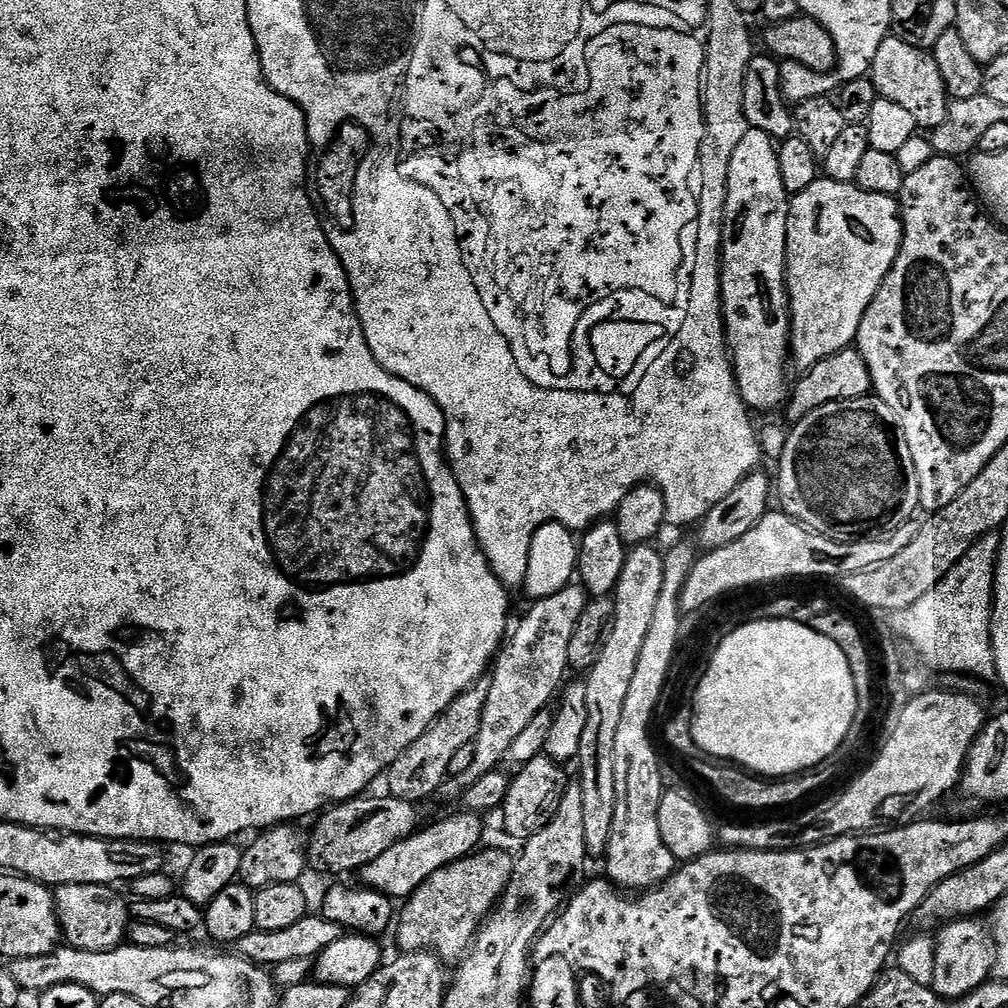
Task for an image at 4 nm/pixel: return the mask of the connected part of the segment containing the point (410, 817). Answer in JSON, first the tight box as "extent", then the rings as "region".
{"extent":[306,794,422,876],"region":[[[364,794],[342,804],[333,804],[319,817],[321,820],[312,828],[312,837],[309,835],[306,840],[306,860],[311,871],[313,868],[328,876],[359,873],[361,868],[374,862],[378,854],[386,854],[390,846],[416,833],[422,824],[420,812],[416,809],[419,807],[413,801],[383,795],[375,800],[372,794]]]}

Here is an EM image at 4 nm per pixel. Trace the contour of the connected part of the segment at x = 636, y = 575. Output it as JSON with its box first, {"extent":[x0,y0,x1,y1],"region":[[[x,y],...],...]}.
{"extent":[578,544,664,857],"region":[[[638,544],[629,551],[626,566],[622,566],[622,578],[614,593],[614,630],[598,662],[586,674],[586,730],[582,733],[582,746],[578,757],[580,777],[578,783],[582,790],[582,827],[586,838],[586,850],[589,857],[603,857],[608,851],[610,830],[614,830],[614,806],[618,806],[618,778],[614,774],[614,742],[618,742],[618,726],[622,723],[622,709],[626,706],[626,694],[630,690],[630,681],[634,678],[634,669],[638,667],[638,654],[642,654],[642,645],[646,642],[646,633],[654,618],[654,609],[658,607],[658,598],[662,594],[662,570],[664,552],[652,544]]]}

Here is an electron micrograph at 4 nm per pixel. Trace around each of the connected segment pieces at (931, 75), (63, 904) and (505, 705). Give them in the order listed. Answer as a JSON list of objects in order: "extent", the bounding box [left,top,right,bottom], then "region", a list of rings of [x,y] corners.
[{"extent":[870,34,950,130],"region":[[[890,34],[882,46],[878,46],[870,79],[883,99],[898,102],[898,106],[903,106],[905,110],[910,110],[910,114],[914,114],[917,129],[931,130],[946,122],[950,97],[934,58],[925,49],[910,46],[895,34]]]},{"extent":[54,884,130,950],"region":[[[58,884],[54,888],[56,917],[67,947],[78,950],[110,950],[125,943],[130,908],[115,887],[107,884]]]},{"extent":[438,587,590,797],"region":[[[583,587],[563,588],[558,590],[558,594],[550,594],[546,598],[535,601],[531,605],[533,608],[521,618],[520,625],[517,628],[515,625],[511,629],[506,643],[495,657],[494,669],[490,674],[492,685],[490,694],[486,698],[486,710],[482,710],[482,724],[478,726],[478,734],[472,741],[474,762],[470,762],[470,766],[466,770],[462,770],[462,774],[445,780],[443,784],[439,785],[438,792],[444,796],[459,797],[470,786],[474,786],[474,782],[478,782],[478,778],[482,778],[482,774],[497,771],[505,763],[514,738],[518,738],[518,733],[529,724],[530,718],[534,718],[534,714],[543,712],[549,707],[548,703],[551,702],[552,695],[554,695],[554,700],[565,683],[564,675],[569,675],[570,634],[574,634],[574,626],[578,622],[578,618],[582,618],[582,610],[588,605],[589,599],[590,597]]]}]

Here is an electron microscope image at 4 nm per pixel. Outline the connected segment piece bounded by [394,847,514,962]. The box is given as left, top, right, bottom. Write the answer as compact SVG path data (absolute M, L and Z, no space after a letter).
M486 848L473 852L471 856L463 856L458 862L447 864L442 870L434 873L425 884L418 886L413 896L403 901L404 909L401 912L399 909L398 919L394 924L394 933L396 932L396 940L400 943L401 953L434 952L445 962L456 962L471 948L476 933L480 931L480 925L491 914L506 890L514 867L514 856L510 853L503 852L500 848Z

